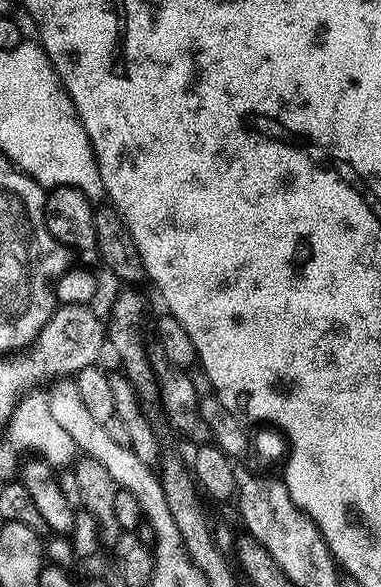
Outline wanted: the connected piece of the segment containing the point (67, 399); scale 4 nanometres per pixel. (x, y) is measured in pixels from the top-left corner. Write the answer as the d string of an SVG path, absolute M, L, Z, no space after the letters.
M56 379L50 382L49 389L51 389L51 394L46 394L45 404L49 407L49 411L53 411L53 419L59 424L61 431L66 431L69 434L69 439L73 439L76 450L82 456L84 453L87 456L85 458L92 462L98 462L98 465L111 476L118 488L129 491L135 496L149 527L171 525L173 513L169 511L163 488L150 466L144 464L141 459L137 459L130 444L117 443L109 435L109 431L105 431L105 427L101 423L97 423L97 419L93 419L93 414L87 410L85 402L81 400L74 380Z

